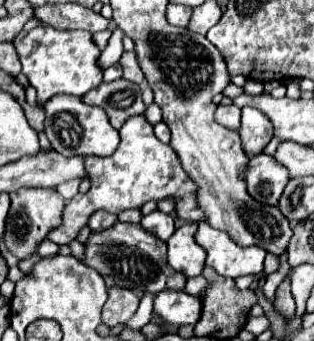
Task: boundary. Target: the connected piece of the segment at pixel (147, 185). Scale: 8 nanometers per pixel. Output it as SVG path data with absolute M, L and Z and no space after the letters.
M144 115L130 117L120 129L120 145L110 157L86 157L86 171L90 175L92 187L88 193L78 193L66 203L64 223L54 229L48 239L56 245L68 245L74 241L92 213L104 209L108 213L122 213L126 209L140 209L148 201L162 201L172 197L176 201L176 215L184 221L206 221L206 213L200 209L196 201L196 183L182 169L178 155L170 145L164 145L156 139L152 127L144 119Z

